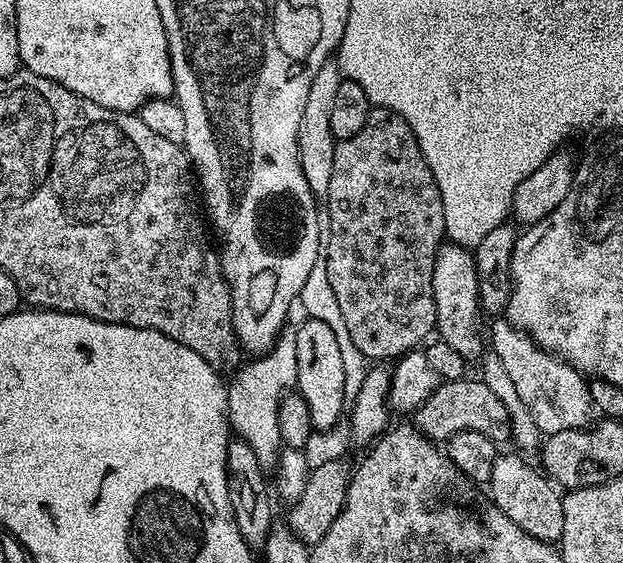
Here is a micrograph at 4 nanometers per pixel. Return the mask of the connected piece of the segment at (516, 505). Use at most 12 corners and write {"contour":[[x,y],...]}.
{"contour":[[499,454],[493,506],[536,541],[564,533],[559,488],[519,454]]}

